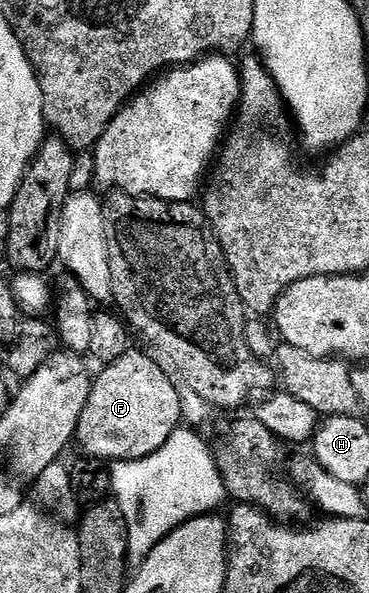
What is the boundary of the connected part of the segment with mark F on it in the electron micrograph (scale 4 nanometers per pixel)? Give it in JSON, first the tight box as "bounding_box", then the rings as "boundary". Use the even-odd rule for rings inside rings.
{"bounding_box":[75,347,183,463],"boundary":[[[132,347],[128,353],[121,355],[121,359],[104,364],[102,368],[100,368],[103,370],[100,371],[99,377],[97,373],[97,376],[94,378],[94,380],[92,380],[91,394],[85,403],[85,407],[81,411],[81,419],[79,420],[79,425],[75,429],[77,445],[80,445],[80,447],[87,452],[84,454],[86,454],[88,458],[104,463],[114,463],[117,461],[136,461],[142,457],[153,455],[153,451],[157,451],[161,447],[165,447],[165,443],[169,439],[169,435],[173,435],[173,431],[177,428],[180,428],[181,422],[183,421],[183,398],[181,396],[180,386],[178,384],[175,386],[174,383],[171,382],[172,374],[170,372],[167,374],[166,371],[163,370],[162,367],[150,357],[152,354],[150,352],[147,353],[142,353],[142,351],[139,350],[139,347]]]}

